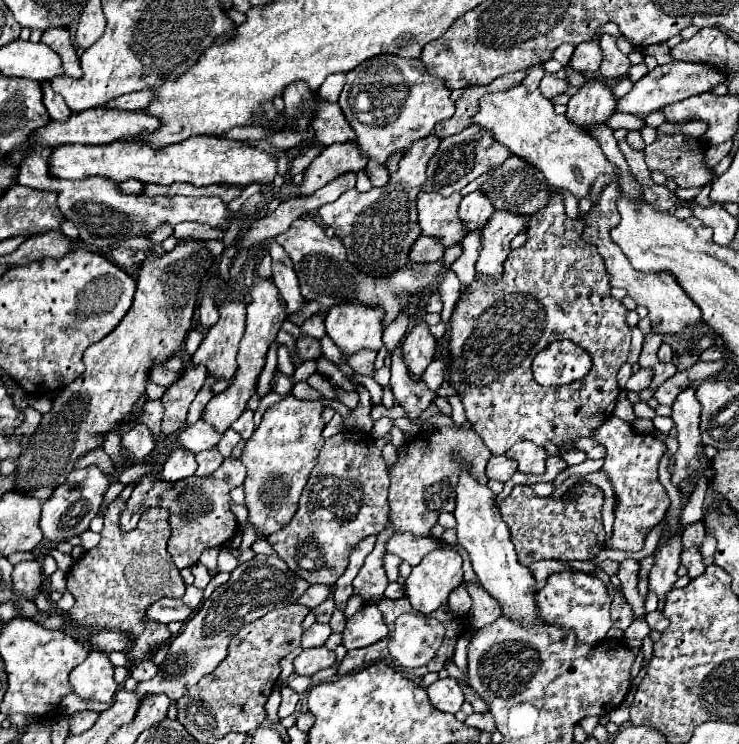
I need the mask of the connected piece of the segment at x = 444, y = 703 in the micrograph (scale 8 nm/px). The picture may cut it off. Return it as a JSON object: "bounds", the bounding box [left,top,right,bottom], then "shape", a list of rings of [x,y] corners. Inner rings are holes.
{"bounds":[427,678,463,714],"shape":[[[439,678],[427,688],[427,694],[429,694],[429,702],[441,712],[455,714],[463,704],[463,692],[455,678],[443,678],[443,680]]]}

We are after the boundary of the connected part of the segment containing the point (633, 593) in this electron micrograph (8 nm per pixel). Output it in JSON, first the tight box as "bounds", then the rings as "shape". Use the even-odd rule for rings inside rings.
{"bounds":[617,560,645,618],"shape":[[[625,560],[619,564],[619,572],[617,578],[621,580],[621,588],[623,588],[623,596],[629,602],[629,606],[633,608],[637,618],[645,616],[643,610],[643,598],[637,592],[637,572],[639,572],[639,562],[637,560]]]}

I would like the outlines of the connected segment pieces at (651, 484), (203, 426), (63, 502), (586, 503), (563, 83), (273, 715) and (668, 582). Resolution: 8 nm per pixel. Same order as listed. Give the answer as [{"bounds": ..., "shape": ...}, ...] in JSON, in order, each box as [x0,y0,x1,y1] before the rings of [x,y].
[{"bounds":[593,416,671,552],"shape":[[[617,416],[605,420],[605,424],[593,432],[593,438],[599,444],[603,444],[607,450],[605,464],[601,470],[611,480],[615,490],[615,500],[617,500],[615,526],[613,526],[613,536],[609,540],[609,546],[627,552],[639,552],[643,550],[647,532],[659,520],[663,520],[663,514],[671,504],[657,476],[659,460],[665,454],[665,444],[653,434],[635,432],[629,422],[623,422]]]},{"bounds":[175,420,221,454],"shape":[[[199,420],[199,422],[195,422],[195,424],[191,424],[191,426],[183,428],[183,430],[179,430],[177,436],[175,436],[175,440],[177,440],[183,448],[191,450],[193,454],[217,446],[219,438],[221,438],[221,434],[217,434],[217,432],[215,432],[207,422],[203,422],[203,420]]]},{"bounds":[39,464,111,544],"shape":[[[91,464],[83,470],[73,470],[67,476],[65,484],[55,488],[55,492],[43,502],[43,514],[41,514],[41,522],[39,522],[43,536],[47,540],[51,540],[53,544],[57,544],[61,540],[79,536],[81,532],[89,530],[89,522],[95,518],[109,484],[111,484],[111,476],[105,474],[103,470],[99,470],[95,464]]]},{"bounds":[499,484,605,566],"shape":[[[593,484],[581,486],[581,496],[573,502],[551,500],[537,496],[529,486],[517,486],[499,504],[503,522],[509,526],[511,542],[515,544],[519,562],[531,566],[537,560],[555,558],[565,562],[593,562],[605,548],[605,530],[601,524],[603,490]]]},{"bounds":[539,70,567,98],"shape":[[[559,70],[555,74],[545,74],[541,84],[539,84],[539,90],[547,98],[553,98],[555,94],[563,94],[567,90],[567,76],[565,76],[565,72]]]},{"bounds":[265,686,281,724],"shape":[[[277,686],[277,688],[271,692],[271,696],[269,696],[267,704],[265,704],[265,708],[267,708],[267,720],[273,722],[273,724],[277,724],[277,722],[281,720],[281,718],[277,716],[279,704],[281,704],[281,690],[279,690],[279,686]]]},{"bounds":[649,538,681,611],"shape":[[[673,538],[669,544],[661,546],[661,550],[655,554],[655,564],[649,574],[649,592],[657,594],[657,610],[663,611],[665,596],[673,590],[673,584],[677,582],[677,568],[681,566],[679,560],[681,554],[681,540]]]}]

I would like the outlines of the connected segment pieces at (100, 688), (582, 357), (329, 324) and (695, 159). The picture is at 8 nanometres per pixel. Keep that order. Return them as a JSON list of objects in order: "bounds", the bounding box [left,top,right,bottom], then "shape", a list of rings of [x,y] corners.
[{"bounds":[69,650,117,702],"shape":[[[91,650],[89,656],[71,672],[69,682],[73,692],[91,702],[111,702],[117,684],[113,680],[115,666],[109,662],[109,656],[97,650]]]},{"bounds":[533,340,591,386],"shape":[[[571,340],[551,342],[533,360],[533,376],[543,386],[563,386],[581,380],[591,368],[589,354]]]},{"bounds":[325,300,383,354],"shape":[[[345,300],[329,308],[325,316],[327,336],[343,354],[359,348],[379,350],[383,346],[383,306],[367,306],[359,300]]]},{"bounds":[643,134,713,188],"shape":[[[683,134],[661,136],[643,150],[645,162],[651,172],[659,170],[669,180],[675,180],[679,188],[705,186],[713,180],[713,170],[703,164],[705,146],[699,140],[687,148]]]}]

